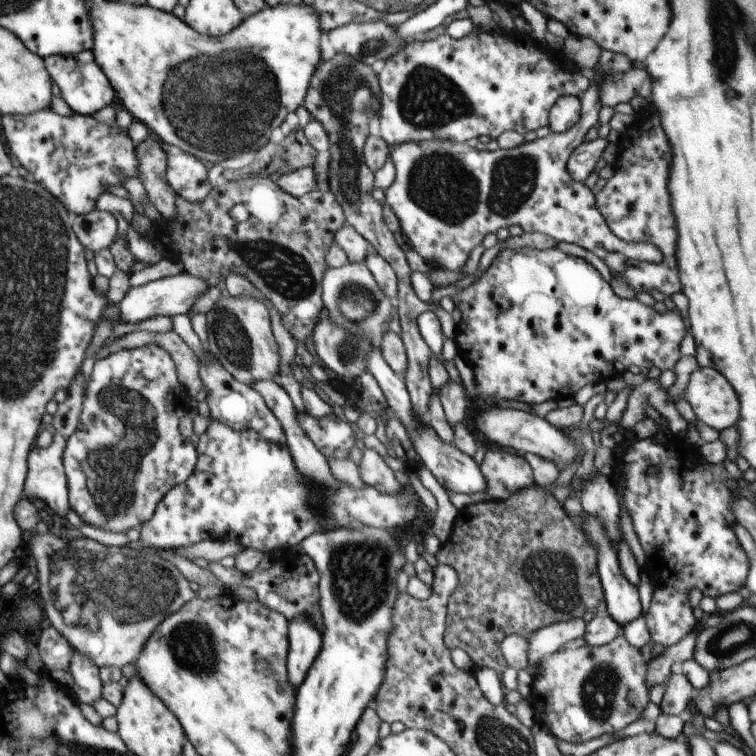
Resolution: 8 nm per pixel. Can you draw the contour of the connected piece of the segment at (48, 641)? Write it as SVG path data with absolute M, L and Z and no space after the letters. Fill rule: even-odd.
M50 625L42 631L37 649L40 660L49 671L69 670L74 650L54 626Z

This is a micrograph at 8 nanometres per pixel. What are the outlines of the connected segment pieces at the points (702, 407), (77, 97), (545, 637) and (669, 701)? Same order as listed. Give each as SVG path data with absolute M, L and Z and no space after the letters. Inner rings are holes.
M699 366L690 374L685 399L700 422L718 431L726 430L738 418L736 392L712 367Z
M84 50L76 56L48 56L43 60L52 80L56 81L61 97L74 113L92 116L112 104L112 100L116 98L114 87L110 84L108 76L104 74L104 70L98 66L92 50Z
M582 618L557 622L540 628L528 636L528 662L530 667L538 664L544 657L566 648L573 640L582 638L585 633L586 622Z
M682 662L671 666L670 678L665 687L664 698L659 704L662 714L685 716L696 692L682 672Z

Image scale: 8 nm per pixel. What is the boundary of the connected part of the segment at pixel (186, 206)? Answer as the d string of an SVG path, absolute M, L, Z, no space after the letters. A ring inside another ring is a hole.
M257 173L248 179L228 181L212 187L212 192L204 198L204 202L188 202L179 197L176 200L176 216L174 222L167 224L161 222L160 235L172 236L172 244L175 245L174 259L182 262L184 271L192 276L202 278L208 286L221 286L227 280L230 272L242 274L246 280L250 280L278 310L282 324L297 340L296 352L306 368L311 370L312 376L319 382L329 384L345 391L348 400L356 406L358 392L353 387L346 388L346 382L340 379L333 379L332 374L322 368L316 360L316 356L306 348L306 340L311 337L318 316L324 304L322 300L322 278L328 270L325 256L330 247L334 244L334 232L346 225L344 212L340 204L336 202L336 196L329 190L313 190L300 198L294 198L286 194L272 179L271 175ZM236 204L244 204L250 217L244 222L237 222L230 216L230 210Z

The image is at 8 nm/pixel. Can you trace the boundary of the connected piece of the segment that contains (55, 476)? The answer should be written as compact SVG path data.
M53 432L54 440L48 448L36 446L28 456L26 486L23 498L33 502L42 500L49 512L57 519L66 516L71 509L68 500L70 482L63 464L63 451L66 450L66 439Z

